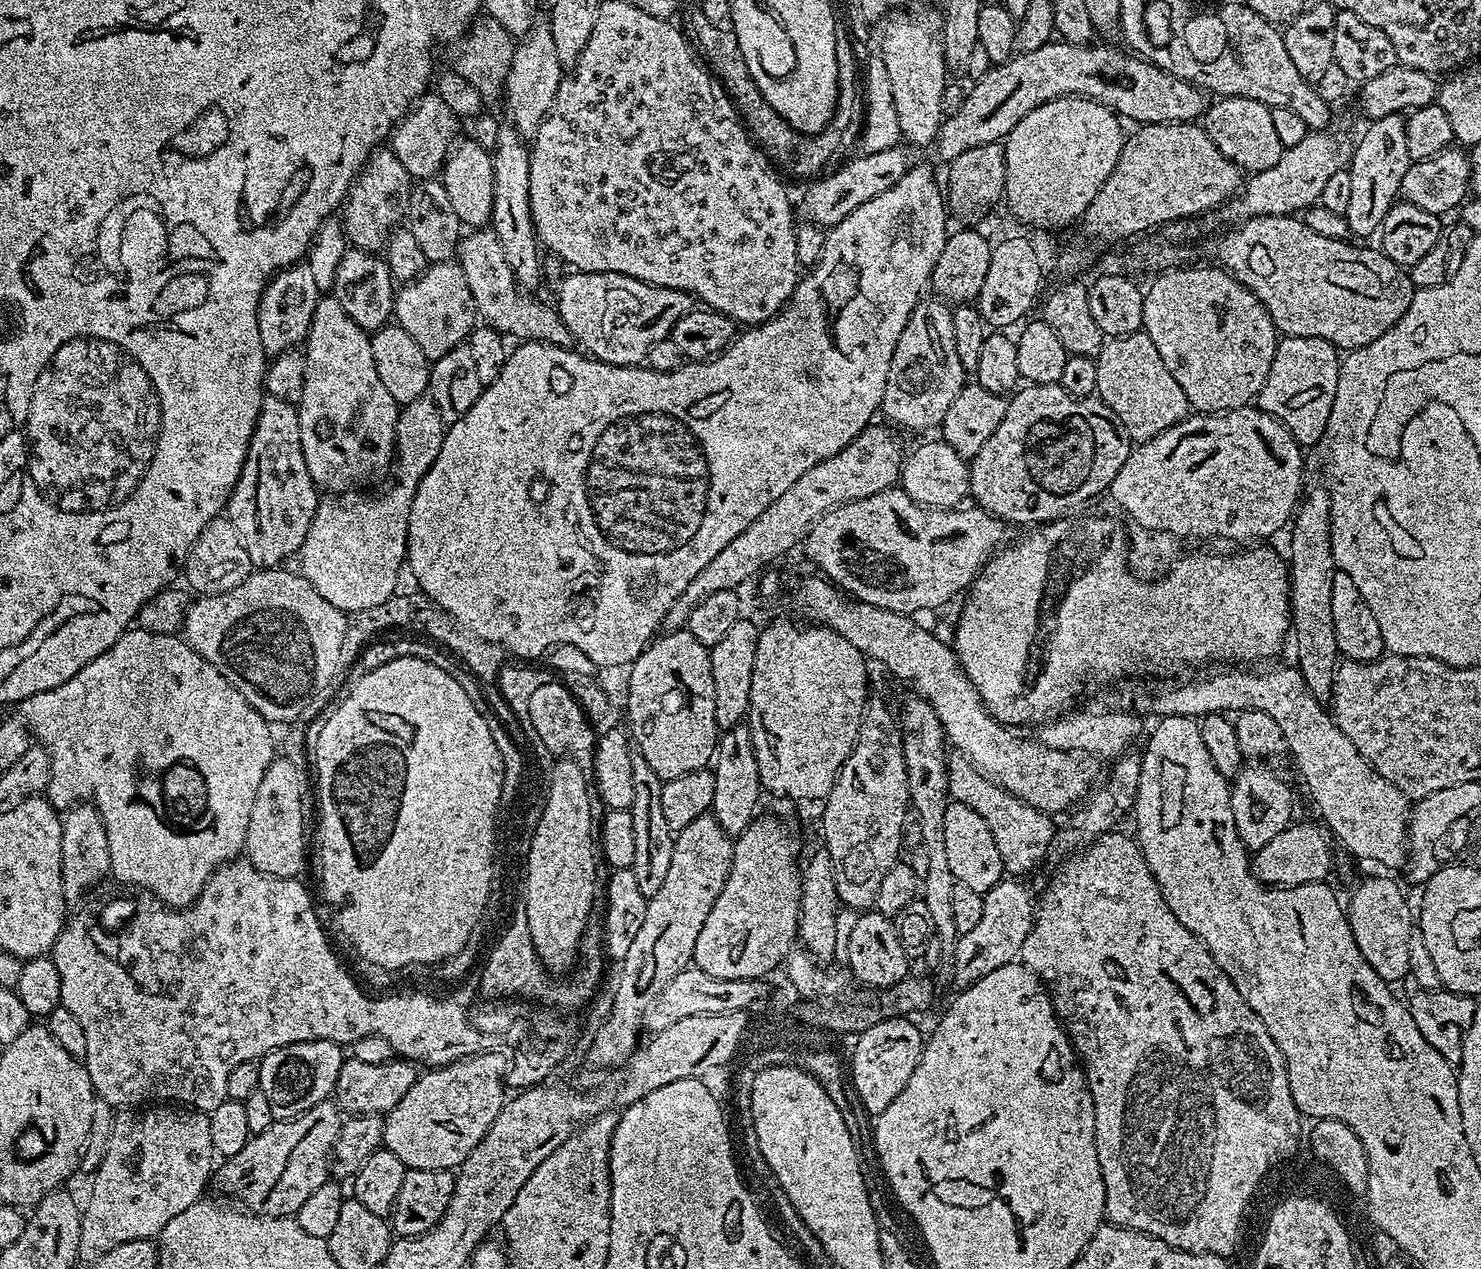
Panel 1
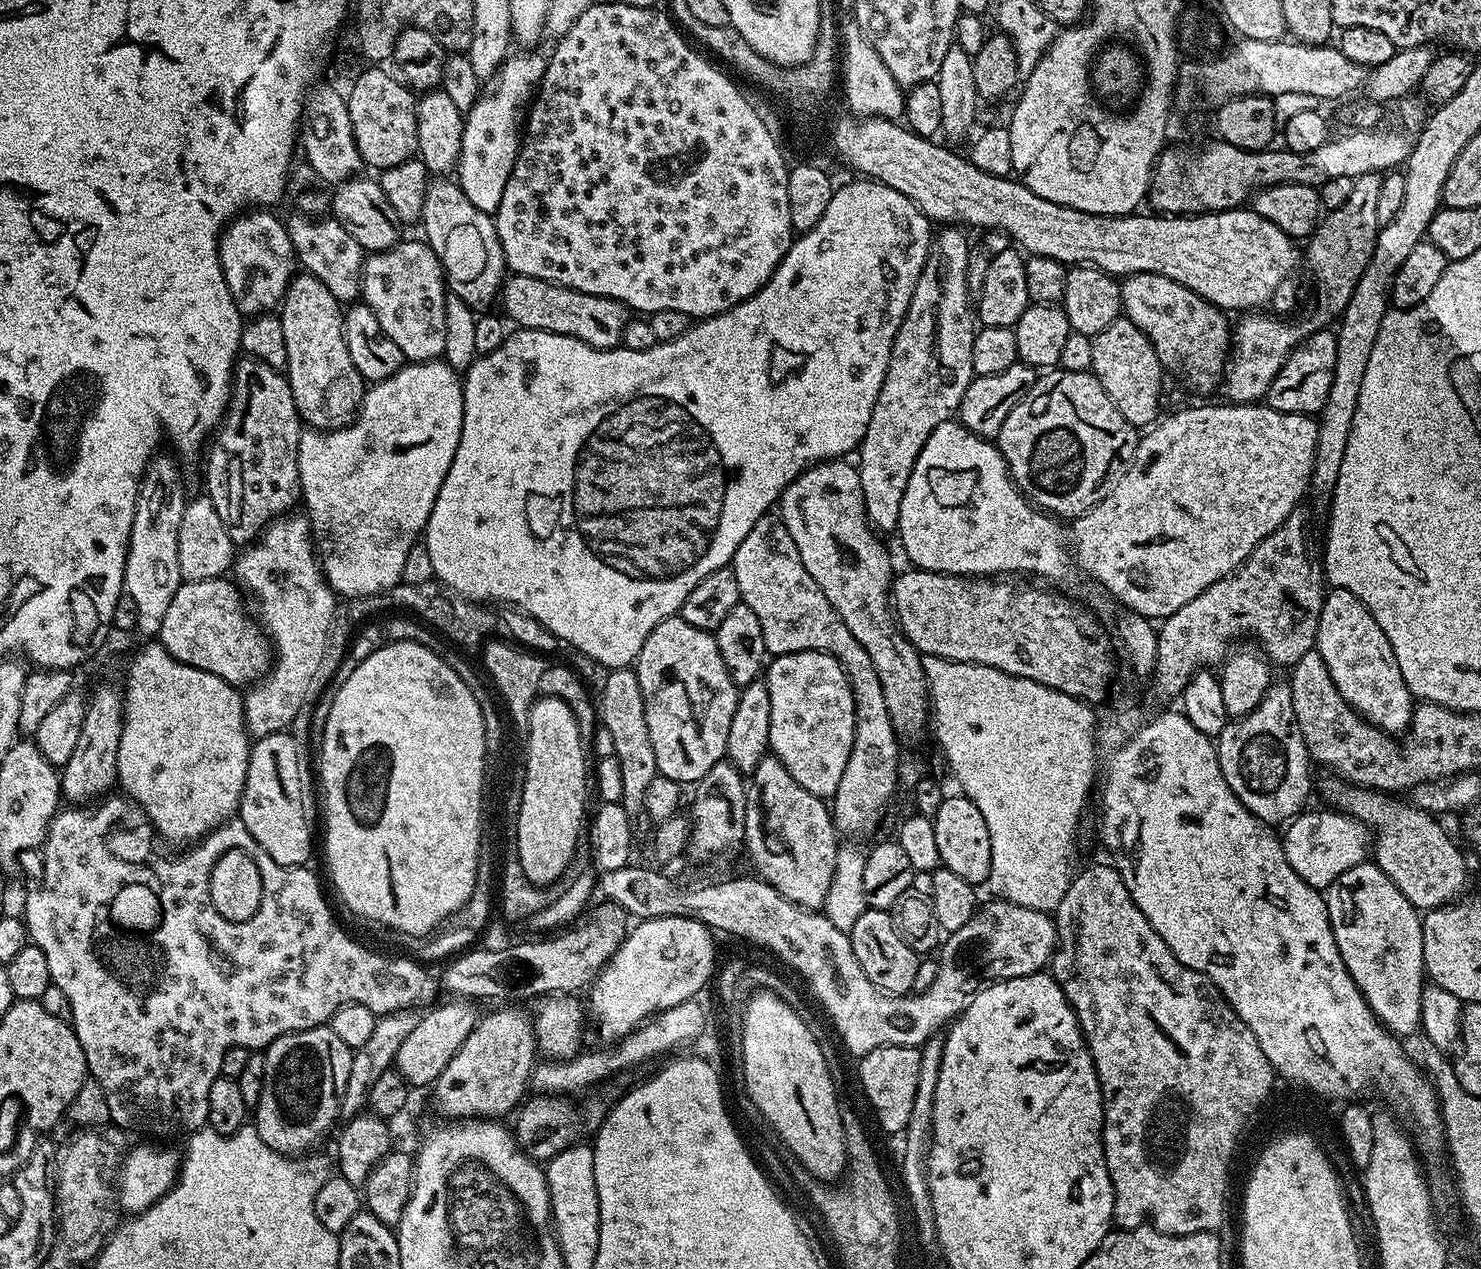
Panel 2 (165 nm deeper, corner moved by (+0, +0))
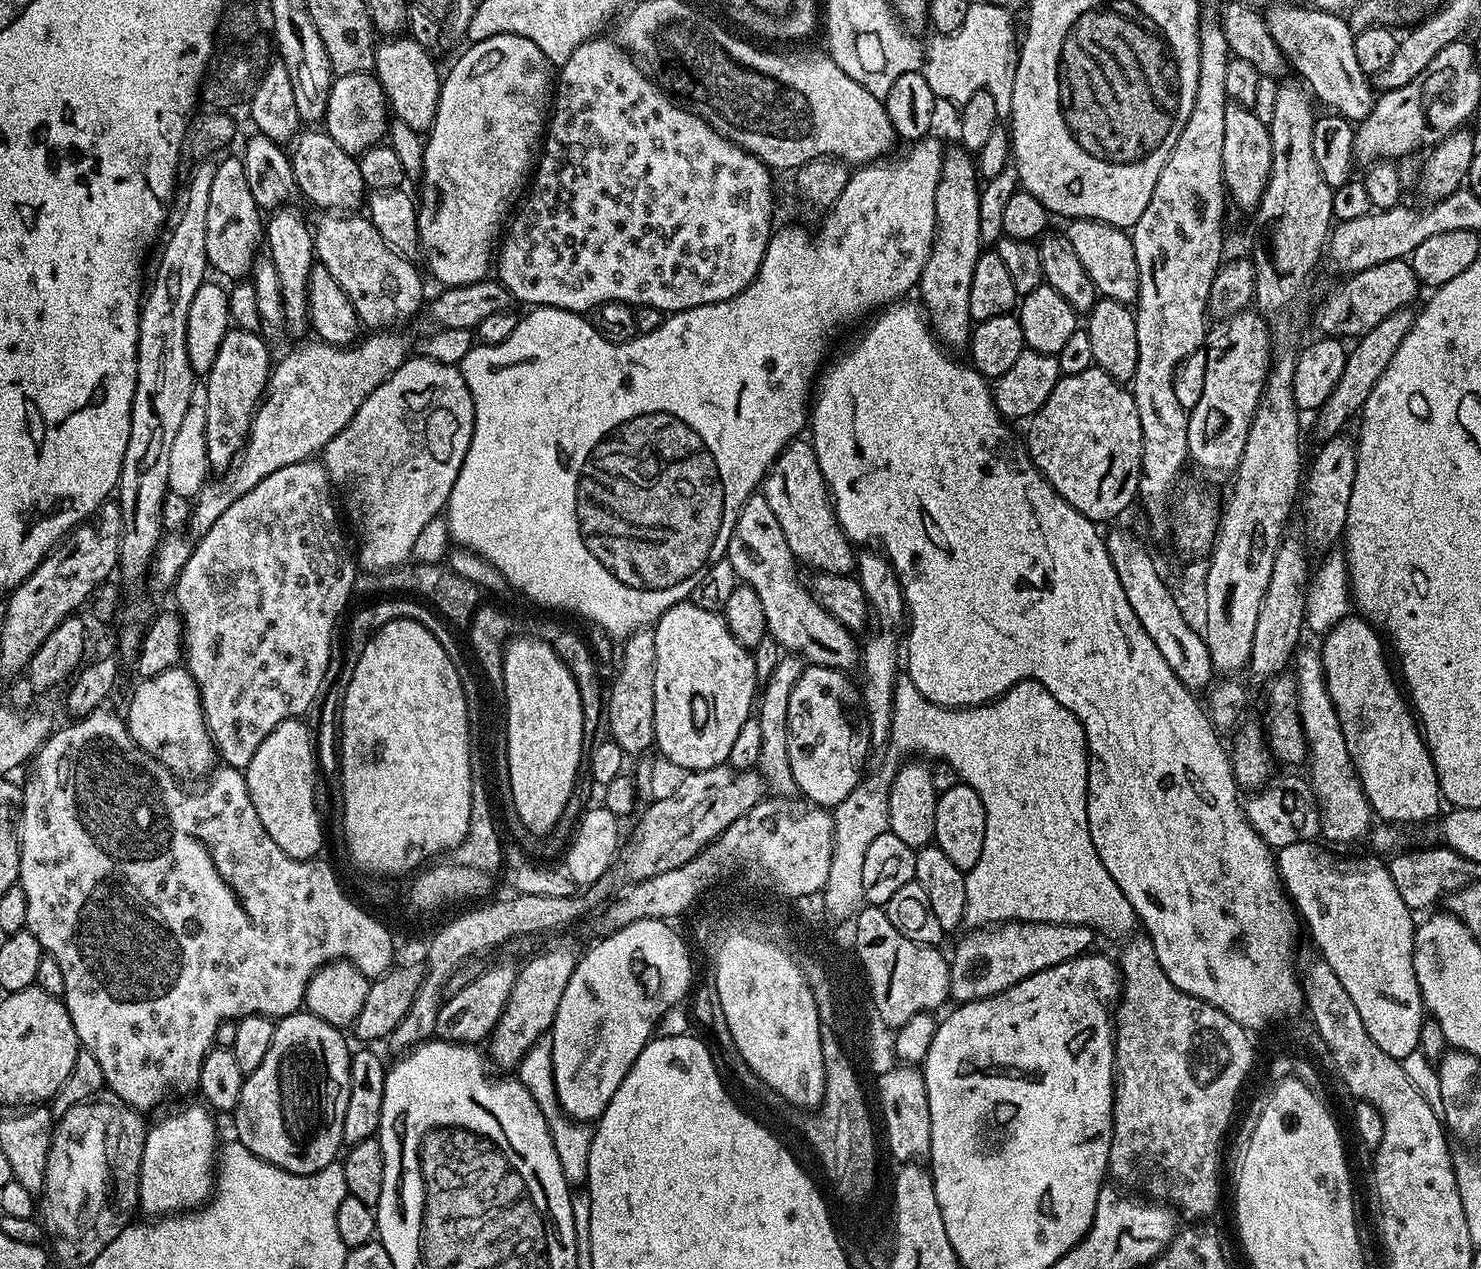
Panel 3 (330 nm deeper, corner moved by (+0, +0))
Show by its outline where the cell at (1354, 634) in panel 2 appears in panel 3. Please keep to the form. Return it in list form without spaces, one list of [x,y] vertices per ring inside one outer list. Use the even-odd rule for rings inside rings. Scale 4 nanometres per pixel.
[[[1355,615],[1345,616],[1334,627],[1328,629],[1323,637],[1324,648],[1319,649],[1319,654],[1324,663],[1328,693],[1334,702],[1334,710],[1338,714],[1338,722],[1346,738],[1346,750],[1350,754],[1352,765],[1356,768],[1356,777],[1364,787],[1364,793],[1373,813],[1381,821],[1397,826],[1424,824],[1432,819],[1435,821],[1442,812],[1442,807],[1440,808],[1442,793],[1432,754],[1424,742],[1417,717],[1401,685],[1398,680],[1396,685],[1396,680],[1388,669],[1388,660],[1384,657],[1384,644],[1380,641],[1381,633],[1367,619]]]

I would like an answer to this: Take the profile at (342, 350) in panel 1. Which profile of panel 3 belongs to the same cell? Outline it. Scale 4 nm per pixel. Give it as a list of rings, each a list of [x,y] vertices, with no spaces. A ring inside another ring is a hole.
[[[282,206],[273,211],[266,220],[266,248],[269,248],[270,258],[278,270],[279,282],[283,288],[283,302],[287,331],[300,332],[309,327],[308,322],[308,278],[314,263],[314,232],[304,225],[304,220],[296,210]]]

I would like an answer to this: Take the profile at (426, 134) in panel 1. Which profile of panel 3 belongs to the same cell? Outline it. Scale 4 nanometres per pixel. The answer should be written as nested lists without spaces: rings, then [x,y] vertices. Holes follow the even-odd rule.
[[[371,71],[337,75],[333,79],[322,124],[338,146],[353,154],[375,148],[385,139],[389,121],[388,99],[379,80]]]

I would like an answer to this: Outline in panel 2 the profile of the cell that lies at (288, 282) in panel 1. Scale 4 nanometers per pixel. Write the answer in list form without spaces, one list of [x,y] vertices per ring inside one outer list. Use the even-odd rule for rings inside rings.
[[[248,210],[229,220],[220,234],[220,265],[226,278],[226,286],[245,317],[253,318],[261,314],[272,314],[284,303],[284,295],[292,277],[297,275],[298,261],[296,248],[288,233],[288,225],[283,219],[279,220],[272,210]]]

